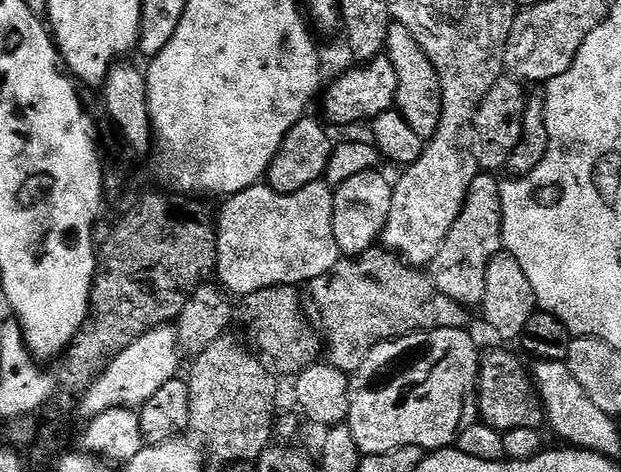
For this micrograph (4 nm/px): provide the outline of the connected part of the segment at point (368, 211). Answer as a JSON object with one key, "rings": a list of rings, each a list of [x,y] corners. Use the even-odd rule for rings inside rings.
{"rings":[[[372,169],[365,173],[357,173],[357,177],[349,177],[340,187],[334,188],[333,197],[333,237],[337,237],[337,245],[344,256],[354,257],[372,250],[380,242],[385,225],[389,221],[391,208],[392,184],[382,175],[382,170]]]}

